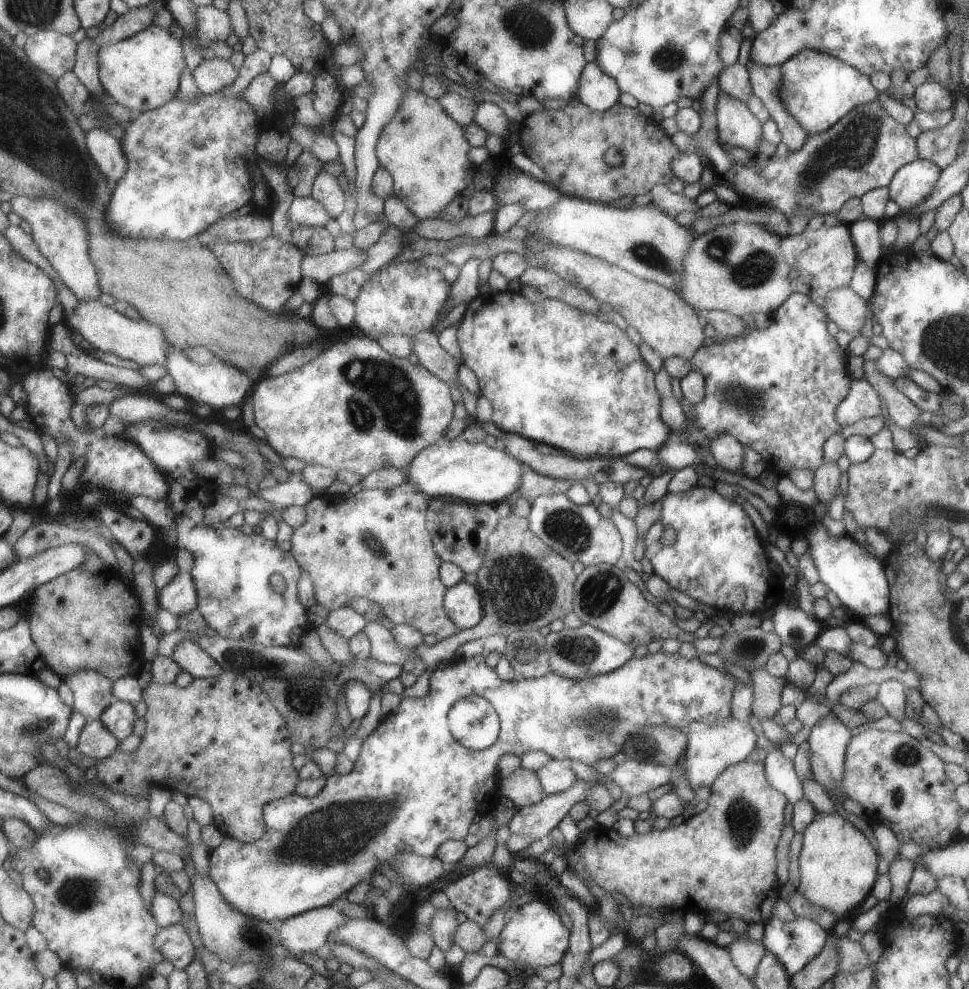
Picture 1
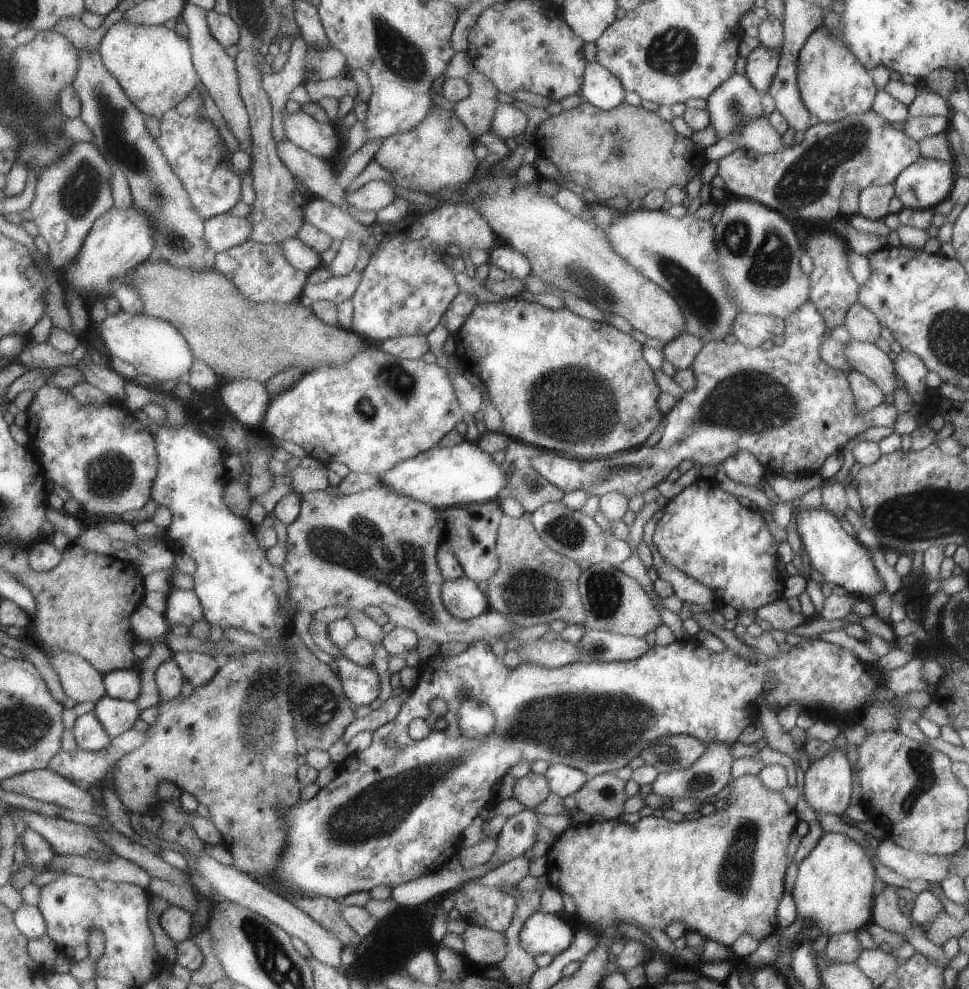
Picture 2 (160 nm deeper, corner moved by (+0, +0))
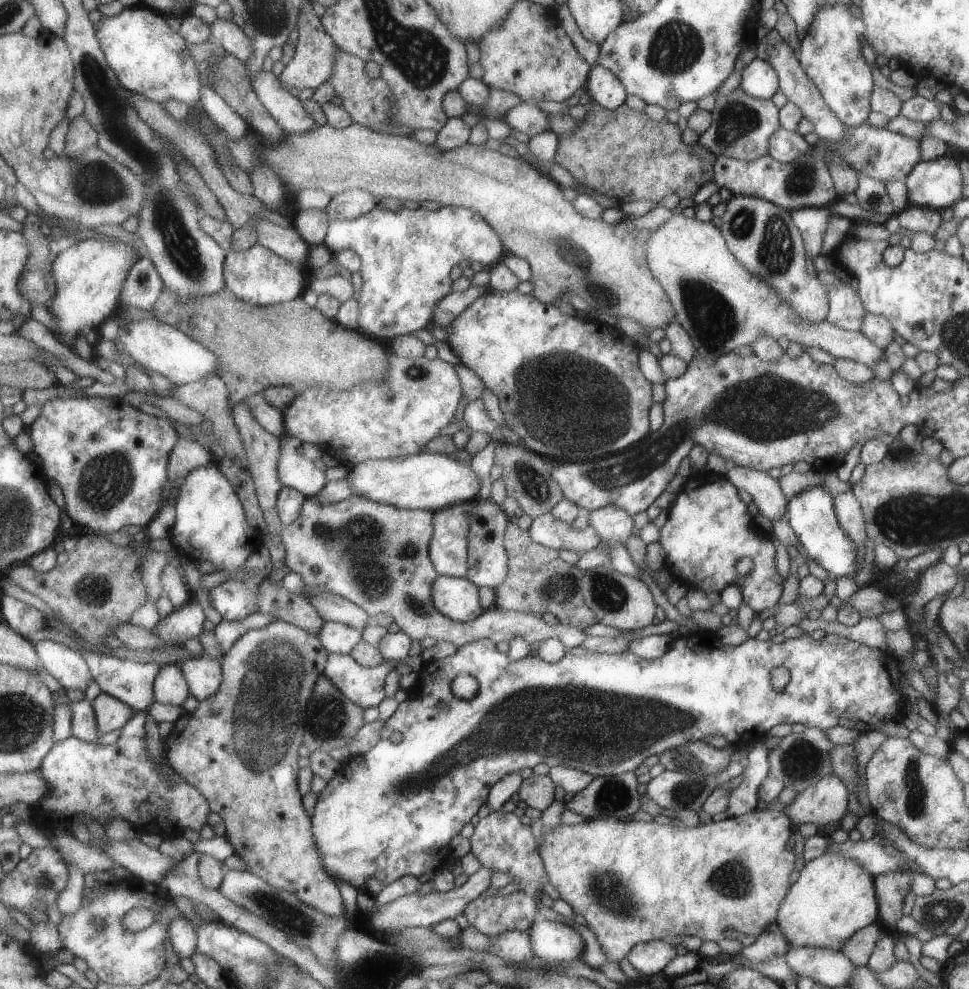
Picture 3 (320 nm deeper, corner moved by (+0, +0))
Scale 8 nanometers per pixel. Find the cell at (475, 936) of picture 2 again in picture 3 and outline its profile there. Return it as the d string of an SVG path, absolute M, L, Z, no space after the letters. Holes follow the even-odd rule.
M507 931L498 937L489 936L489 948L493 954L503 957L509 962L529 962L535 957L531 948L530 938L525 931Z

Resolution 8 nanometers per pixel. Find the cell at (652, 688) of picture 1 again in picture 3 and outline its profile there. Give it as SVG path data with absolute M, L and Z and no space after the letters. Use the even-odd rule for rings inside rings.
M698 631L689 632L685 635L674 635L670 644L670 649L668 651L665 651L663 653L663 656L660 656L656 659L642 659L638 656L635 656L632 652L629 651L625 651L622 653L594 653L588 651L586 648L583 648L581 645L579 645L576 647L564 649L563 657L555 663L545 662L545 660L542 660L541 657L539 657L539 655L537 655L535 652L532 652L531 654L524 656L523 658L520 658L518 660L511 660L511 658L507 656L507 653L503 654L499 652L499 650L497 650L497 643L494 640L481 639L472 643L467 643L465 646L459 647L457 654L454 654L449 658L440 659L439 661L432 660L428 664L419 664L417 672L419 675L419 681L417 685L417 687L419 688L419 696L415 698L408 697L406 701L400 704L400 707L393 713L393 716L391 716L391 718L388 718L387 722L385 722L385 725L380 733L381 738L377 745L375 745L365 755L354 756L345 765L343 765L343 767L340 768L340 773L336 776L335 779L330 780L328 782L328 785L323 789L323 792L319 795L316 811L312 816L314 835L316 841L318 842L318 847L320 853L322 854L322 859L324 865L327 867L327 870L330 870L330 873L335 878L339 877L340 879L347 881L350 885L356 886L358 890L363 890L363 888L365 888L365 882L367 882L367 880L369 880L369 878L371 877L379 879L384 884L384 886L387 886L388 884L393 884L395 880L399 880L399 878L401 878L401 876L405 876L405 874L411 874L418 877L422 877L425 873L428 873L429 870L435 869L437 871L440 868L443 868L444 864L449 862L449 858L452 857L451 837L457 836L457 834L459 834L459 832L463 830L463 826L465 826L465 824L469 824L469 822L473 820L473 816L475 816L477 812L481 810L481 806L485 806L488 804L488 800L493 786L495 786L495 784L497 784L497 782L499 782L504 776L507 776L511 773L519 772L523 770L523 768L532 769L533 766L539 764L540 762L541 764L546 764L548 767L565 765L567 767L577 768L579 770L582 770L583 772L589 773L592 777L602 777L605 775L618 775L625 771L634 771L637 766L639 766L639 764L641 764L643 760L645 760L645 758L649 758L649 756L653 756L653 754L660 755L666 750L679 748L679 746L683 746L684 744L690 742L703 741L705 740L705 737L707 735L723 736L723 738L725 738L727 742L738 747L746 744L749 741L754 743L758 738L763 738L772 726L777 726L777 724L784 722L785 724L793 724L799 722L799 724L802 724L804 728L815 727L818 729L825 730L830 729L831 727L843 727L846 729L855 729L857 732L860 733L866 733L869 731L877 731L880 726L883 726L884 722L890 721L891 719L895 720L897 718L901 718L901 713L903 711L903 708L905 708L907 698L911 695L904 683L903 674L901 672L901 668L899 668L899 662L897 661L897 657L893 653L890 653L889 651L873 650L872 648L867 648L867 646L860 645L858 642L849 640L848 638L843 638L842 636L837 636L833 633L825 633L825 635L820 640L814 640L811 637L810 633L802 633L797 638L785 639L782 643L778 644L771 643L771 641L759 641L754 638L747 638L738 645L726 645L719 640L719 637L715 632ZM776 666L783 666L783 668L787 668L789 673L789 680L787 681L787 684L785 684L785 686L783 686L783 688L779 690L771 686L771 681L769 678L769 671L772 668L775 668ZM460 674L471 674L471 676L475 676L475 678L477 678L477 680L479 681L480 687L475 698L472 698L471 700L463 700L462 698L457 698L457 696L453 694L453 690L451 690L451 684L453 684L452 680L455 680L455 678L457 678L457 676L459 676ZM442 704L446 705L445 710L441 710ZM397 731L401 732L403 739L399 744L393 744L389 736L393 736L393 732Z

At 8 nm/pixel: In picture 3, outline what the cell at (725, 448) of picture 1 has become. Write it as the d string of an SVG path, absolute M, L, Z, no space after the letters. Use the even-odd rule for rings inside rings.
M730 464L724 476L738 491L745 490L751 495L758 519L764 525L770 525L786 514L787 498L777 479L767 472Z

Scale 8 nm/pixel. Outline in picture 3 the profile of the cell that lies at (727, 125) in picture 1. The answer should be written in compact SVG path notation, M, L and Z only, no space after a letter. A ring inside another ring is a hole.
M781 127L770 137L768 155L780 163L790 163L807 154L812 146L796 131Z

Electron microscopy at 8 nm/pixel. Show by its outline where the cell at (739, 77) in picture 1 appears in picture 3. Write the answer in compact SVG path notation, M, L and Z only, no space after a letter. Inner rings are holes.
M737 87L726 96L716 94L711 111L712 124L707 132L698 136L698 143L715 156L723 155L751 162L768 154L770 137L780 129L778 109L772 101L756 99Z

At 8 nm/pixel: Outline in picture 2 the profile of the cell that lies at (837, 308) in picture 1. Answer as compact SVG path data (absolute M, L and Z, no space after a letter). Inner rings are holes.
M858 301L847 308L843 320L851 339L875 344L879 338L882 326L877 322L875 315L868 308L858 304Z

